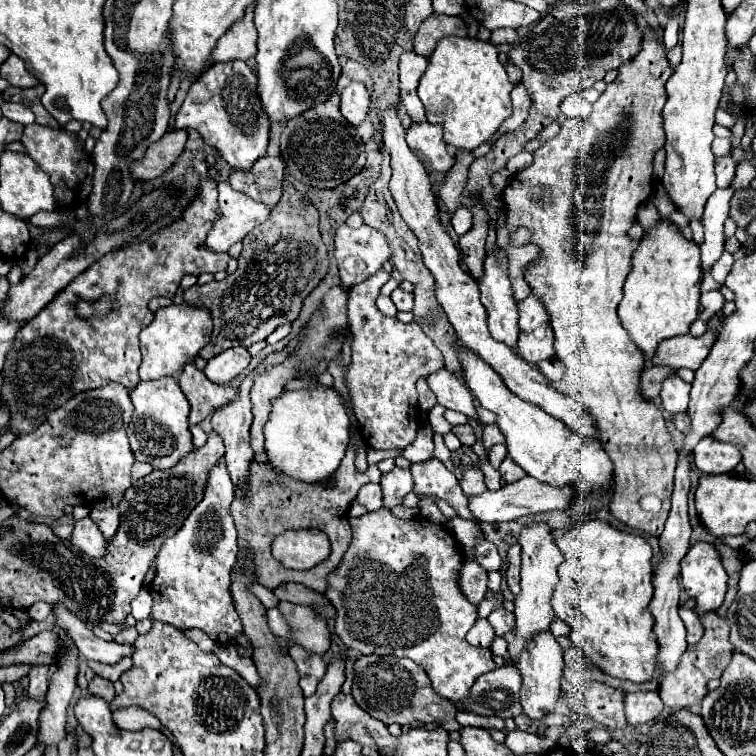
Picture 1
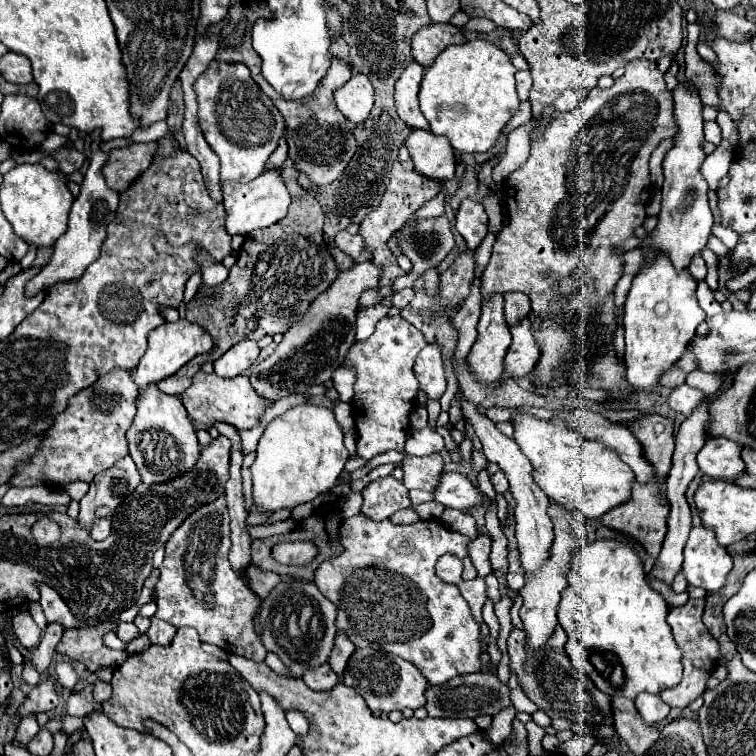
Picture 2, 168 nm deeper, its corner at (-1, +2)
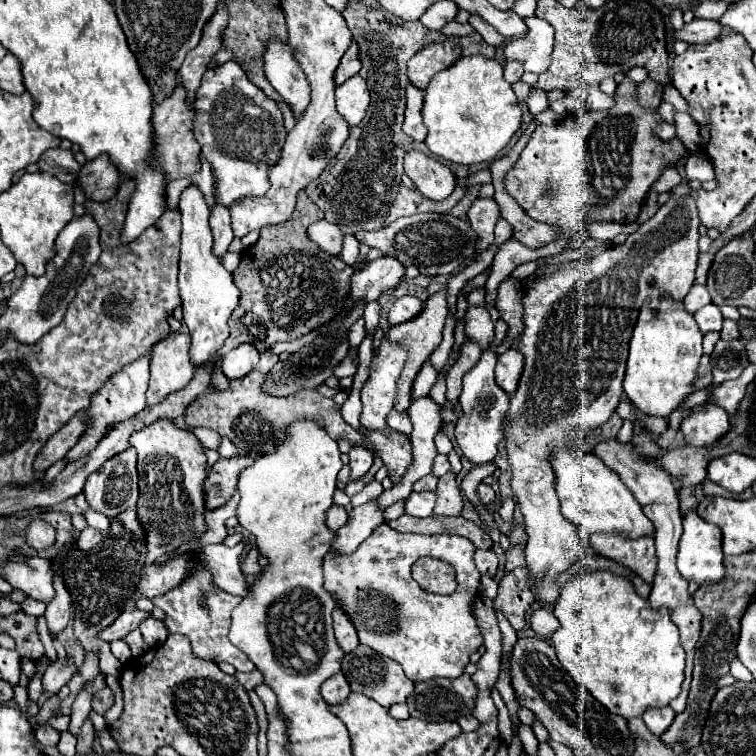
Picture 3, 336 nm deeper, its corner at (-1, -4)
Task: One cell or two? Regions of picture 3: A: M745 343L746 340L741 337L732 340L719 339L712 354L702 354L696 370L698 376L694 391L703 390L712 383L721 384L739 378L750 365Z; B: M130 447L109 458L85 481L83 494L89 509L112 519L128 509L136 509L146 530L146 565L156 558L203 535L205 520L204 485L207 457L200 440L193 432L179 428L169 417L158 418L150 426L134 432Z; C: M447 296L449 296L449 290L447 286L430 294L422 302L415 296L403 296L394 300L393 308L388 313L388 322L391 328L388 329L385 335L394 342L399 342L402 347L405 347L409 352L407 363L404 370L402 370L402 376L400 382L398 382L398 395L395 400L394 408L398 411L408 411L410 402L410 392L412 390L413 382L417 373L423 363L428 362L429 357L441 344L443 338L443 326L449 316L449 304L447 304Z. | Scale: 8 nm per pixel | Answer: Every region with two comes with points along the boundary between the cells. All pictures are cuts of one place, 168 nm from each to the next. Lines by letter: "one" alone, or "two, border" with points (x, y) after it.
A: two, border (710, 355), (709, 363), (711, 366), (712, 382)
B: two, border (130, 447), (136, 453), (135, 469), (138, 485), (136, 508)
C: two, border (423, 302), (420, 312), (415, 316), (399, 324), (391, 325)

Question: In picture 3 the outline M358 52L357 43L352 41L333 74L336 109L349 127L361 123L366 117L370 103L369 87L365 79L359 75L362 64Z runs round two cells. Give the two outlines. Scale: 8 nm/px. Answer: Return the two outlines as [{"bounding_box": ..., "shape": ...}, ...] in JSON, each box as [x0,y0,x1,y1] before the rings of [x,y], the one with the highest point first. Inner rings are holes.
[{"bounding_box":[333,41,362,86],"shape":[[[354,41],[349,45],[347,52],[341,57],[339,66],[333,74],[334,85],[341,86],[342,82],[348,81],[349,78],[359,75],[362,64],[358,57],[358,45]]]},{"bounding_box":[334,75,370,127],"shape":[[[361,75],[353,76],[348,81],[336,86],[334,92],[336,109],[349,127],[357,126],[366,117],[370,103],[370,91]]]}]

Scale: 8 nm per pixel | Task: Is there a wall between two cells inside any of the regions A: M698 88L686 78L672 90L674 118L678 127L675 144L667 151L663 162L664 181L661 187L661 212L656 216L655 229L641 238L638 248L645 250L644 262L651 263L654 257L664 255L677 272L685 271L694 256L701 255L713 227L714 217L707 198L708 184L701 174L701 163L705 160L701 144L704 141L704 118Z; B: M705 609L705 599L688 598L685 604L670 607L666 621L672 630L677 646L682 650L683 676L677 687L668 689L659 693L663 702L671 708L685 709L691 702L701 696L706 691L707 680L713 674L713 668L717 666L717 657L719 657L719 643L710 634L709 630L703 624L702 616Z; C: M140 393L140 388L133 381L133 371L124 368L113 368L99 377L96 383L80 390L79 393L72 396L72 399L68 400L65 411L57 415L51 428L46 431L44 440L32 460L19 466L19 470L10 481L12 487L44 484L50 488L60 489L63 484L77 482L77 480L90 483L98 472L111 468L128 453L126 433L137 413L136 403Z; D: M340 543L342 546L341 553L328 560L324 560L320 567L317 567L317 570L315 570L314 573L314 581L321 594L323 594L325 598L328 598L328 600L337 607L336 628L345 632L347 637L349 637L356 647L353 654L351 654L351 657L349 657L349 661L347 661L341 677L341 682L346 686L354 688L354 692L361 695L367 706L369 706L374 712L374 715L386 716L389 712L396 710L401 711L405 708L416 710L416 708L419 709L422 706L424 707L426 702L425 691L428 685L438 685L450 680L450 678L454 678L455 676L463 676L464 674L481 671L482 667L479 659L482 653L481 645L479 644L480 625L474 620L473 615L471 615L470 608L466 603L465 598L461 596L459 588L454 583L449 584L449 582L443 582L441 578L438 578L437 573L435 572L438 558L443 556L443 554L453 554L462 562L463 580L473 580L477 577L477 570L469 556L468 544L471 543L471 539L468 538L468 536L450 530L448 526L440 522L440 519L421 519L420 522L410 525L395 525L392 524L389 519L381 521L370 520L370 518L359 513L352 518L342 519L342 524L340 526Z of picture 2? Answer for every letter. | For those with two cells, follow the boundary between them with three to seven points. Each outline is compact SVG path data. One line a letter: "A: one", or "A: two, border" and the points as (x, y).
A: one
B: one
C: one
D: two, border (356, 648), (371, 647), (398, 655), (412, 663), (428, 684)

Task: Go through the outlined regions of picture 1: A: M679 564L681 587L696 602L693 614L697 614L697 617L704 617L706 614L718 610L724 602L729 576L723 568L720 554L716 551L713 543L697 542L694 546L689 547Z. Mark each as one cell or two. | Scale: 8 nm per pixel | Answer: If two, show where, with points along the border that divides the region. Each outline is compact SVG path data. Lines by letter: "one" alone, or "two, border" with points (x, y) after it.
A: one

